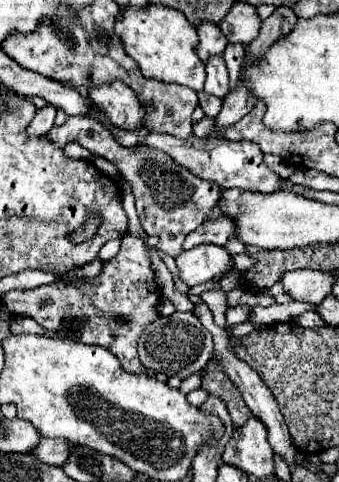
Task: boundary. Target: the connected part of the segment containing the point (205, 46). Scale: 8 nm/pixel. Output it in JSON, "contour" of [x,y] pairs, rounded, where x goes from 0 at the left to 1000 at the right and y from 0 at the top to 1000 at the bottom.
{"contour":[[[596,46],[584,54],[584,75],[590,75],[590,91],[578,100],[578,112],[596,129],[614,129],[619,116],[661,112],[661,100],[673,95],[673,79],[655,71],[655,62],[637,50]]]}

